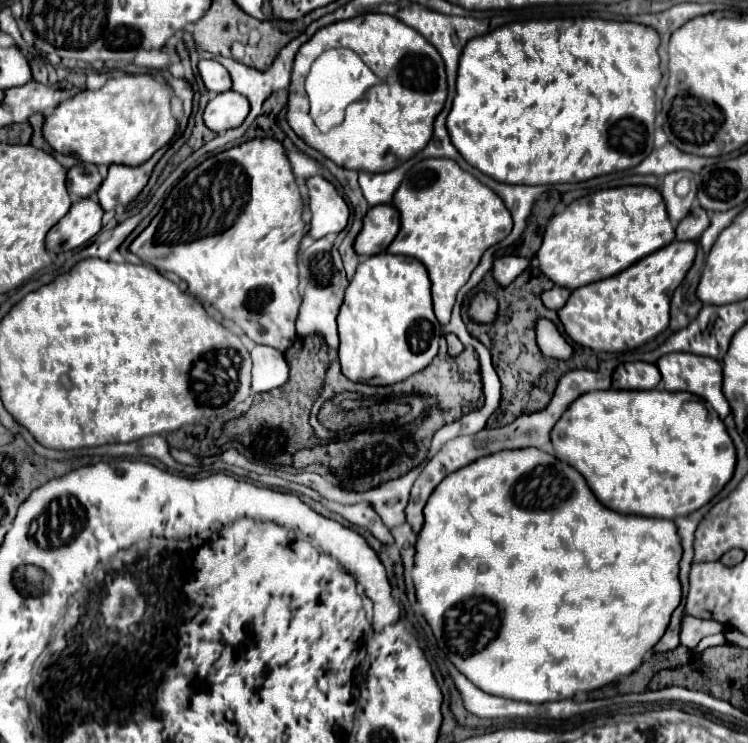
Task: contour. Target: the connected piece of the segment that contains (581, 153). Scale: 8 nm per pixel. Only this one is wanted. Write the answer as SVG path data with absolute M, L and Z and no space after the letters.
M560 18L560 20L530 20L516 22L494 32L488 32L476 40L468 42L460 58L460 76L456 80L456 98L452 112L448 116L448 132L452 142L464 160L478 168L482 174L508 184L562 184L562 182L584 182L610 172L620 172L638 166L654 150L654 102L656 86L662 78L660 56L658 56L660 36L654 28L636 22L616 22L600 18Z

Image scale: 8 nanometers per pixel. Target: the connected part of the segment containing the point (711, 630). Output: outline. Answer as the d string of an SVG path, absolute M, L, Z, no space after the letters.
M684 616L684 632L680 632L680 644L694 650L698 646L698 642L702 640L702 636L708 634L718 634L722 632L722 624L716 620L700 620L694 616Z

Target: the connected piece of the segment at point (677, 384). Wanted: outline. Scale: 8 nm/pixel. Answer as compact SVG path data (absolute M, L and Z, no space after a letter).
M672 352L668 356L662 356L656 362L660 374L662 374L662 384L666 390L684 390L692 392L700 398L704 398L720 418L726 418L730 414L728 400L722 394L722 366L718 360L712 360L710 356L696 356L696 354L686 354L686 352Z

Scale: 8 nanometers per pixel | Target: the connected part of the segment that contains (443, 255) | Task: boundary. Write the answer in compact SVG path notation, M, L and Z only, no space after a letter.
M428 158L412 166L392 204L402 216L402 228L388 252L412 256L426 266L432 280L434 312L446 326L458 290L468 282L482 254L510 234L512 216L500 196L448 158Z

